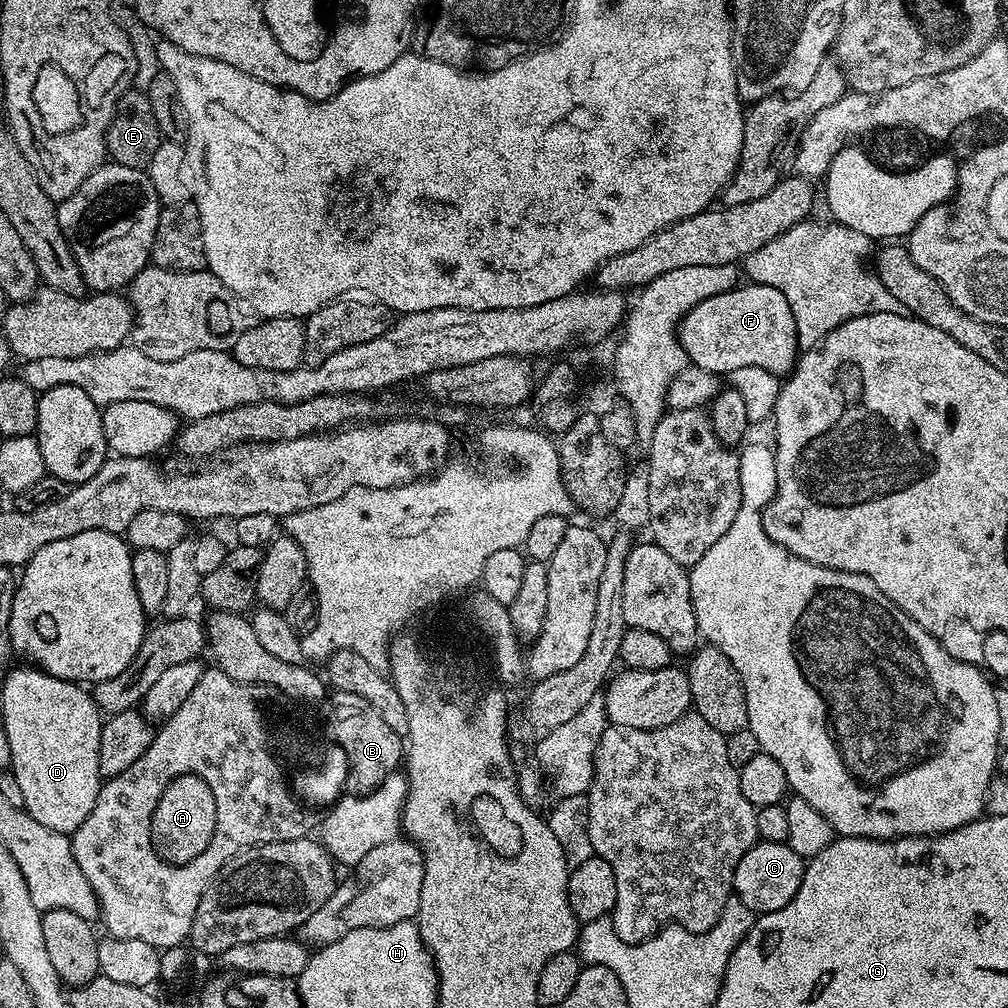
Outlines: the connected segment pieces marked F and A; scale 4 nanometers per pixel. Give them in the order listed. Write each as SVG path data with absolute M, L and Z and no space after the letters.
M745 283L706 302L698 302L680 322L680 345L695 367L716 372L720 368L758 366L781 378L787 377L796 367L801 351L794 326L794 314L786 294L774 286Z
M179 776L162 790L162 798L158 798L158 806L154 810L152 819L152 841L154 850L168 864L185 864L206 846L210 846L210 838L214 838L216 825L216 803L214 790L210 790L201 776Z

